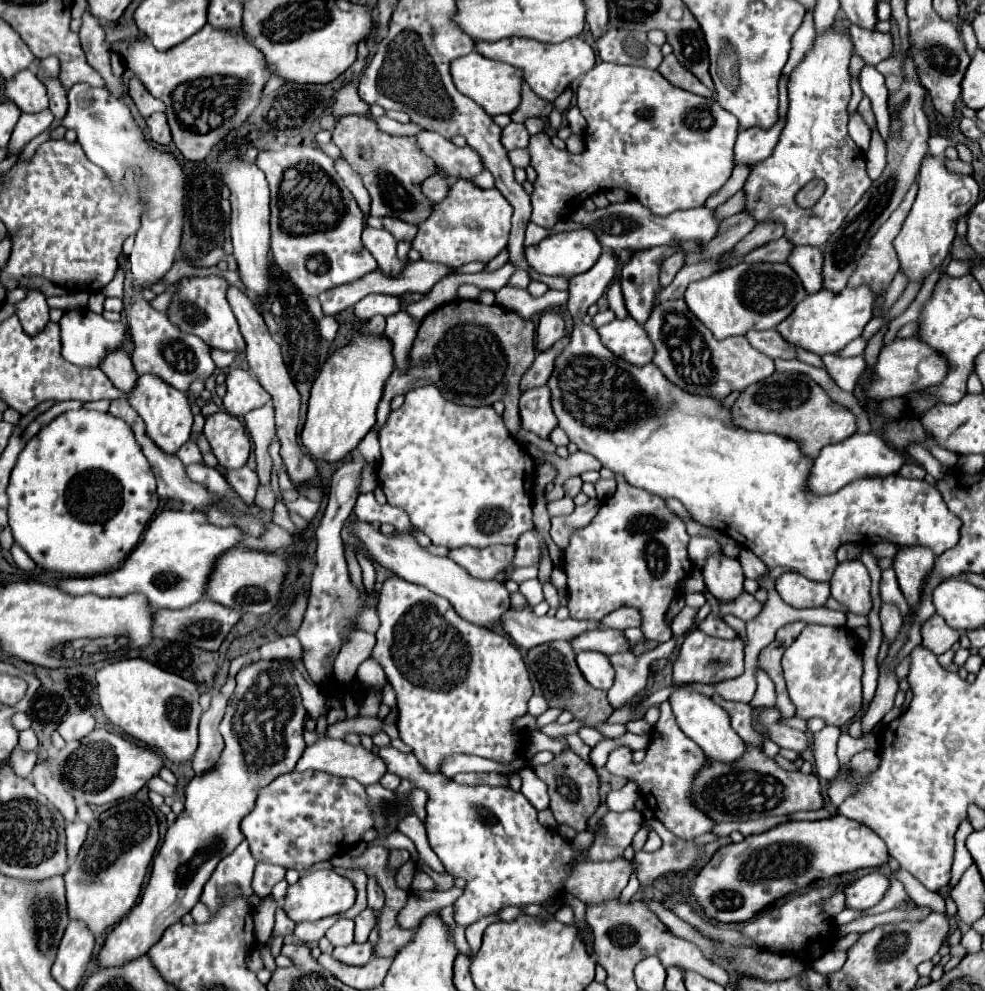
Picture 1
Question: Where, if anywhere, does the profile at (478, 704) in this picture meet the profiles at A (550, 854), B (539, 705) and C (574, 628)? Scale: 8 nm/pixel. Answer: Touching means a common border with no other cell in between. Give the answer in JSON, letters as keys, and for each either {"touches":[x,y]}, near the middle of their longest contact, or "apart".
{"A":{"touches":[422,766]},"B":{"touches":[527,703]},"C":{"touches":[513,643]}}

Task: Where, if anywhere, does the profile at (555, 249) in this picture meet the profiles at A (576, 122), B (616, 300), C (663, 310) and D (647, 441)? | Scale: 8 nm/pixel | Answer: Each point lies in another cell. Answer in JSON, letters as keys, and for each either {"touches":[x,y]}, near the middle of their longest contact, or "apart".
{"A":"apart","B":"apart","C":"apart","D":{"touches":[587,269]}}

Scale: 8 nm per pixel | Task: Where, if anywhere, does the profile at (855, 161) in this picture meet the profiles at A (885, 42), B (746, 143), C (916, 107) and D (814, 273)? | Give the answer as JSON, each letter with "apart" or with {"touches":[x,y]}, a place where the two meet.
{"A":{"touches":[851,40]},"B":{"touches":[774,146]},"C":{"touches":[846,214]},"D":{"touches":[806,244]}}

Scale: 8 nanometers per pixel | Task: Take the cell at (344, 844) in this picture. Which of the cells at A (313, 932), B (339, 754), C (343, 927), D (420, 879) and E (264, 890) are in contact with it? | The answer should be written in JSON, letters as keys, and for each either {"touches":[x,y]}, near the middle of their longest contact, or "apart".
{"A":"apart","B":{"touches":[332,775]},"C":"apart","D":"apart","E":{"touches":[273,864]}}

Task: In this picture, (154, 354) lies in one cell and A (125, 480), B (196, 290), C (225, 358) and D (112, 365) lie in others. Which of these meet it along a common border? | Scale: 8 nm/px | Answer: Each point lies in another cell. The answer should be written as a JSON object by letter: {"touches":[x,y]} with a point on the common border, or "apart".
{"A":"apart","B":{"touches":[187,331]},"C":{"touches":[212,358]},"D":{"touches":[132,365]}}

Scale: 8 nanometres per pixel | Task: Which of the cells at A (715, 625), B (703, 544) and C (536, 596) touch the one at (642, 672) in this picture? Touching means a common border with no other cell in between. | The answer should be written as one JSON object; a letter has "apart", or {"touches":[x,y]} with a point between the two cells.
{"A":"apart","B":"apart","C":"apart"}

